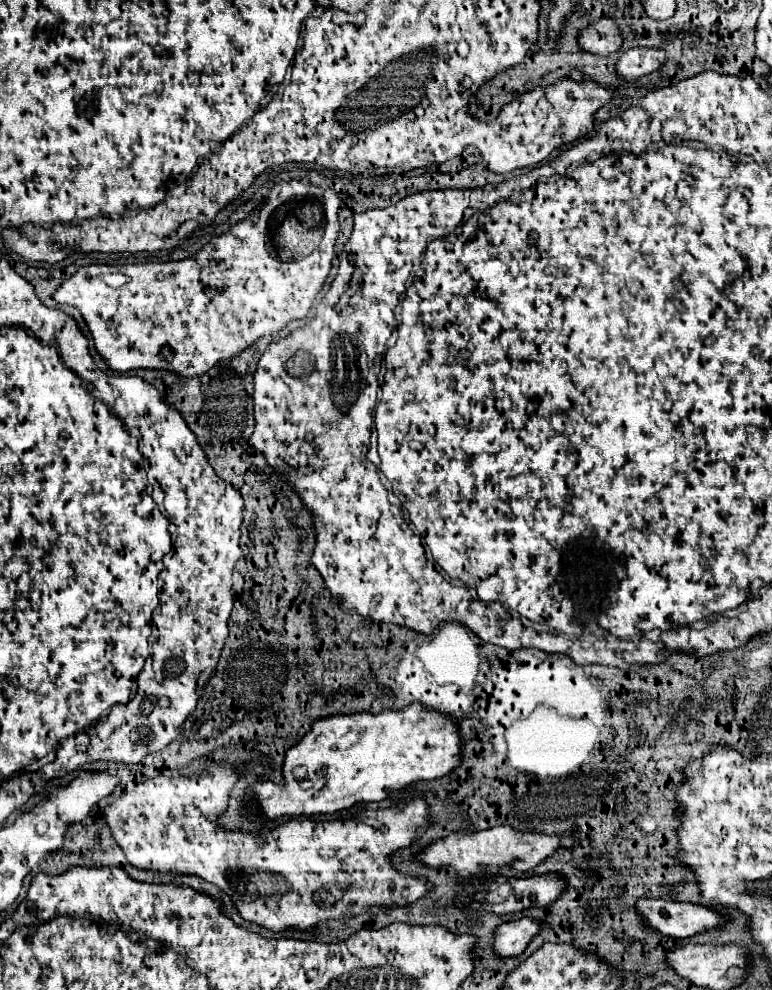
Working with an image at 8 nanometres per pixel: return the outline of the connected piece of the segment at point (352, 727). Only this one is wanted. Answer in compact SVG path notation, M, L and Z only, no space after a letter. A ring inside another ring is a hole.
M413 702L403 710L383 710L379 714L357 712L327 716L317 720L305 738L285 754L283 784L273 784L269 780L255 784L257 804L267 820L275 820L279 816L335 814L359 802L381 802L391 790L399 790L411 782L435 780L451 774L461 764L461 744L459 722L455 716L441 714L435 708L425 708L419 702ZM323 766L327 766L325 776L317 776L317 770Z

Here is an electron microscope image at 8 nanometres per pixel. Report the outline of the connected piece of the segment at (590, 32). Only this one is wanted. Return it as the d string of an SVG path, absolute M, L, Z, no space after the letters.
M601 18L597 24L591 24L583 30L579 30L577 42L583 52L595 54L595 56L609 56L621 48L621 32L617 24L611 24L613 20Z

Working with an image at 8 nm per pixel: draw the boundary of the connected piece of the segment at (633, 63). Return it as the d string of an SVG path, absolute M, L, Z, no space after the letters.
M631 48L621 54L615 68L617 68L619 76L623 76L627 80L635 80L639 76L659 70L665 64L665 58L667 58L667 54L657 48Z

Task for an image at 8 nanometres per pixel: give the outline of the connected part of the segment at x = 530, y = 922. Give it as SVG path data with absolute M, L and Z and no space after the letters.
M521 918L505 922L495 930L495 954L499 956L521 956L527 944L541 932L543 922L533 918Z

